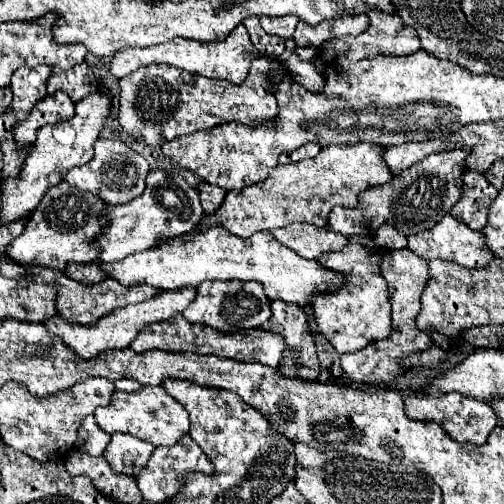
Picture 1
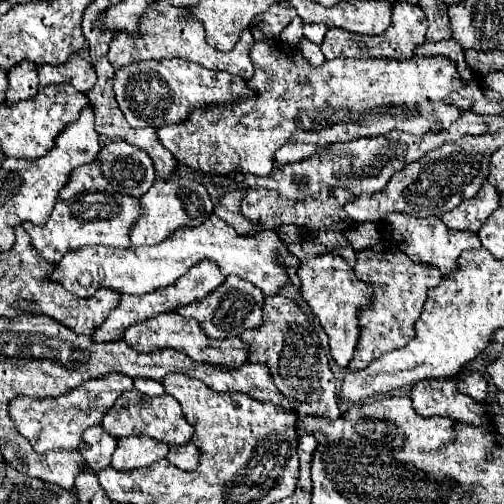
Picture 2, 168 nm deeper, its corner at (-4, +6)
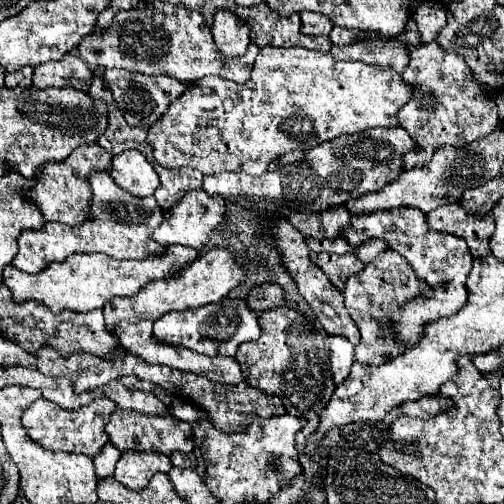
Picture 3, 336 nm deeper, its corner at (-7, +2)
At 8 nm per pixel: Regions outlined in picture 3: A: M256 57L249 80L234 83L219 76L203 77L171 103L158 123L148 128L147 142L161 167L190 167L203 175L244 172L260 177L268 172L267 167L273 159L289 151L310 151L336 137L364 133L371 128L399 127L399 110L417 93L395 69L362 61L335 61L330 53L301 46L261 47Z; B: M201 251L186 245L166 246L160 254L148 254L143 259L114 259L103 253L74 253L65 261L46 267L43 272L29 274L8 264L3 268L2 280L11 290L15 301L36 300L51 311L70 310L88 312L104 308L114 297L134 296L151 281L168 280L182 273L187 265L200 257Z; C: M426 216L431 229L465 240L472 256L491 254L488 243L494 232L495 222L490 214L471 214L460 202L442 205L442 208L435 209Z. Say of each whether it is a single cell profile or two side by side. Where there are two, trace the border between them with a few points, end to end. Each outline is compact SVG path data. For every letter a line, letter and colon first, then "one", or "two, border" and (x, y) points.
A: one
B: one
C: one

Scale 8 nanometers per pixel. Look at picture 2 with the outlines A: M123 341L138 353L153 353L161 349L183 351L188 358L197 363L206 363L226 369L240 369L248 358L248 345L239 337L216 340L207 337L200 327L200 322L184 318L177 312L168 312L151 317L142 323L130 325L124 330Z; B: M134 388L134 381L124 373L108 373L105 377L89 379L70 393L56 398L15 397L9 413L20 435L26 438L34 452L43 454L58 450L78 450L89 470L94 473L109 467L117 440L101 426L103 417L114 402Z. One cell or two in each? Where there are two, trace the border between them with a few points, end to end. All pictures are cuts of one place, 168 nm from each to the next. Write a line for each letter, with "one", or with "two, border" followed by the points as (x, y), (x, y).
A: one
B: two, border (100, 425), (90, 426), (81, 435), (77, 446), (78, 449)

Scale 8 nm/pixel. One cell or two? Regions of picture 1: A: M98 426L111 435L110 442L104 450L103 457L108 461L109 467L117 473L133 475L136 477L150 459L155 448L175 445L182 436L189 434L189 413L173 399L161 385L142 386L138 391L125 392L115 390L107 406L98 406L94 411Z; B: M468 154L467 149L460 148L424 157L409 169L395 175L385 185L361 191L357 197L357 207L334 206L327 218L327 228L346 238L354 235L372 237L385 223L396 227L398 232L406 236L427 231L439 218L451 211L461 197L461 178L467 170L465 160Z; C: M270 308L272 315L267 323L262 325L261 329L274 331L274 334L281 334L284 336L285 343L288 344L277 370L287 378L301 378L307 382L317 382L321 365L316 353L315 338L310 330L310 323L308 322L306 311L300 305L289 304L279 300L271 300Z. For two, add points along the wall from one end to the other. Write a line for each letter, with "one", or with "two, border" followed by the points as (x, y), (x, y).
A: two, border (111, 436), (116, 432), (129, 433), (149, 442), (155, 447)
B: one
C: one

